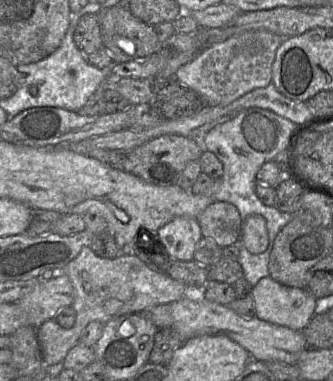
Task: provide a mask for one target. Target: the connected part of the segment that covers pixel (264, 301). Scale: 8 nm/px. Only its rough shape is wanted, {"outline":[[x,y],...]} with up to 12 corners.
{"outline":[[266,276],[252,287],[255,316],[301,331],[315,314],[307,288]]}

